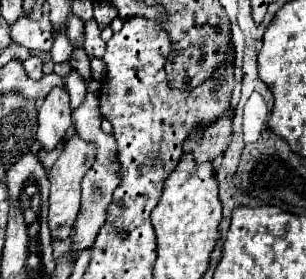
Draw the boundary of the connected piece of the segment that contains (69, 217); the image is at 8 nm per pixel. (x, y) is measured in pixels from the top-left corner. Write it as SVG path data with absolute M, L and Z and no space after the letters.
M74 132L72 138L66 140L60 158L48 172L48 180L52 184L48 224L50 224L50 232L54 238L62 238L62 240L70 238L70 230L74 226L74 218L78 216L78 206L80 206L80 182L82 182L84 174L90 170L90 166L94 164L94 158L96 158L96 146L92 142L82 140L80 134Z

